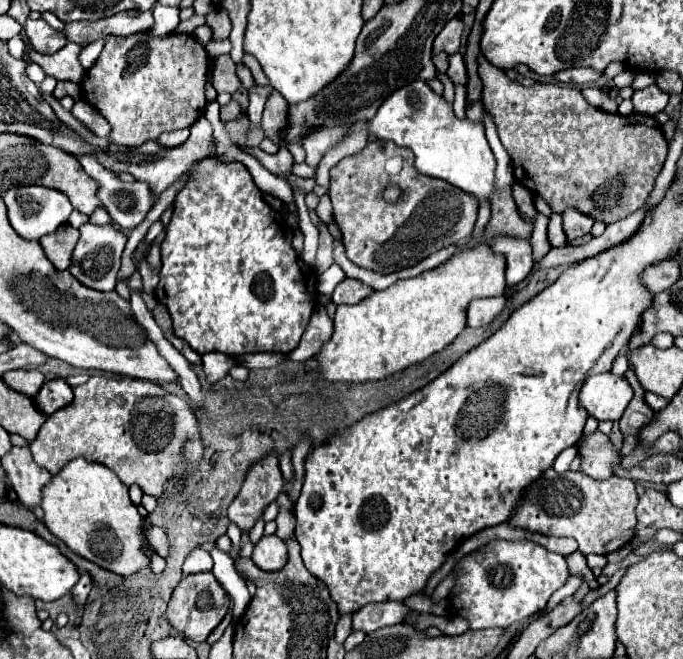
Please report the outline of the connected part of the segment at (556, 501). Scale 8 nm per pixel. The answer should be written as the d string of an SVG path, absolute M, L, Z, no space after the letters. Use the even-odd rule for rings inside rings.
M548 469L536 479L522 497L516 513L510 517L512 527L522 527L532 533L572 537L578 541L584 555L606 555L612 549L624 547L636 529L636 503L638 493L632 479L612 475L606 481L596 481L582 471L556 473Z

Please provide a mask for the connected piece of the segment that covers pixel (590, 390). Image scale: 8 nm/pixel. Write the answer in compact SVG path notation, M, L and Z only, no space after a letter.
M612 373L592 375L582 391L578 405L598 421L618 421L632 401L632 387L624 377Z

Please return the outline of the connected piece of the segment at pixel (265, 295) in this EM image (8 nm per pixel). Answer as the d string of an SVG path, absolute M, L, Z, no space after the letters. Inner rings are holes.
M210 157L210 159L204 159L198 165L194 165L192 173L194 173L192 181L178 193L178 197L174 201L174 213L172 213L170 225L166 227L166 239L162 241L160 283L154 291L154 297L166 305L166 309L172 317L174 333L178 337L182 337L184 341L188 341L190 347L200 355L208 353L208 351L220 351L230 357L238 357L244 353L256 353L256 351L290 353L298 345L298 341L300 341L300 337L302 337L302 333L304 333L304 329L316 309L316 271L312 271L310 267L300 263L300 257L292 247L294 231L284 221L274 219L272 207L264 201L260 189L254 185L248 169L242 163L220 163L216 157Z

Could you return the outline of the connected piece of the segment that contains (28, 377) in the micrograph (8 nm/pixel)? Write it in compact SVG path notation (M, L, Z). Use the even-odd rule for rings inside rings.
M16 369L16 371L4 373L2 379L10 389L14 389L18 393L24 393L28 397L34 397L40 391L40 387L44 385L44 375L36 369L32 369L32 371Z

